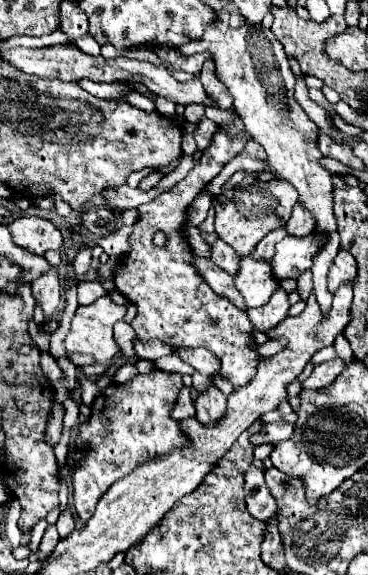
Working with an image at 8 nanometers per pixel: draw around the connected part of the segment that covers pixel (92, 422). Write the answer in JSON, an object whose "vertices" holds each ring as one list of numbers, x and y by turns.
{"vertices":[[155,368,151,374,137,374,125,384,111,384,101,390,91,406,89,420,79,428,75,440,75,446,89,446,87,456,73,472,73,506,83,522,93,514,101,492,133,472,137,464,189,444,187,436,179,430,179,422,171,418,171,406,181,388,181,374]]}

